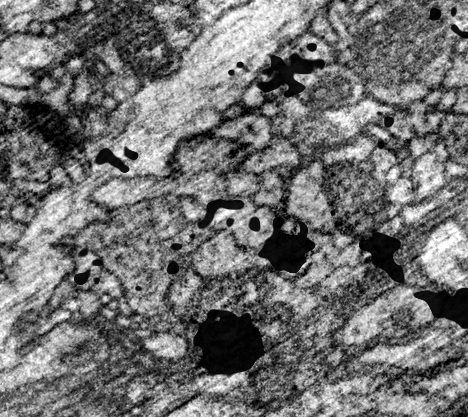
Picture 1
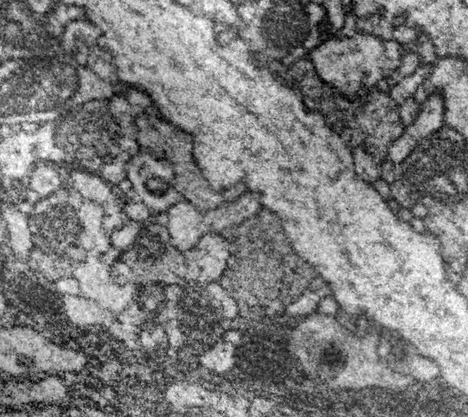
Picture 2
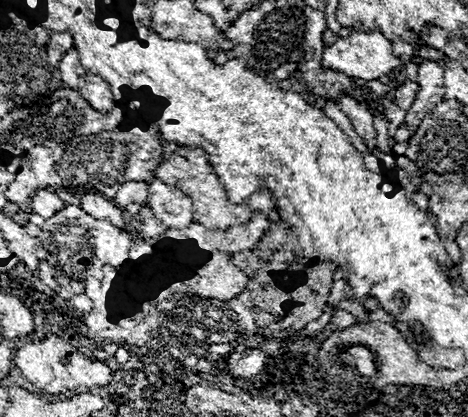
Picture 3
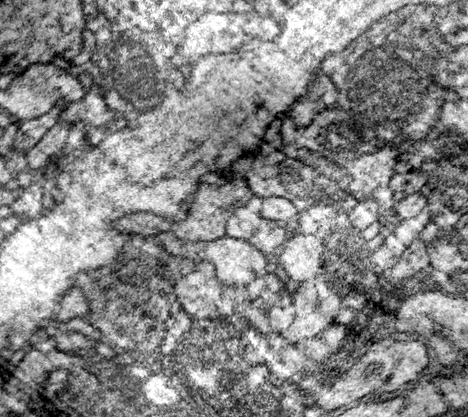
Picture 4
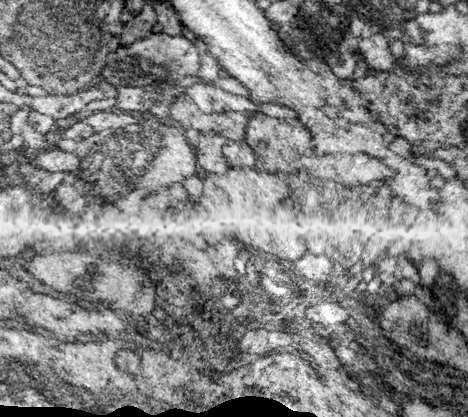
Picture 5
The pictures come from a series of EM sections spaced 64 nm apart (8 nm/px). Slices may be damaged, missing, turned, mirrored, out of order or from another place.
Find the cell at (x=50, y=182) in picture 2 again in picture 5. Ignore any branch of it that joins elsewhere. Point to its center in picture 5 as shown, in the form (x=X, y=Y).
(x=81, y=130)

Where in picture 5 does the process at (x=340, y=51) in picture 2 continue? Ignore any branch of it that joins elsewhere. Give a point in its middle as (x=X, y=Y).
(x=450, y=28)

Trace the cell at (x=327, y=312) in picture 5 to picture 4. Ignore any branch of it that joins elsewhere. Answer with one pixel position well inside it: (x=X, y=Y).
(x=157, y=388)

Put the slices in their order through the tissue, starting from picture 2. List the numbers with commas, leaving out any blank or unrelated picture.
2, 3, 4, 1, 5

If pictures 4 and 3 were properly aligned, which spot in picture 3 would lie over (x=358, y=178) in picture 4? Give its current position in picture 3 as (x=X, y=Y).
(x=52, y=165)

